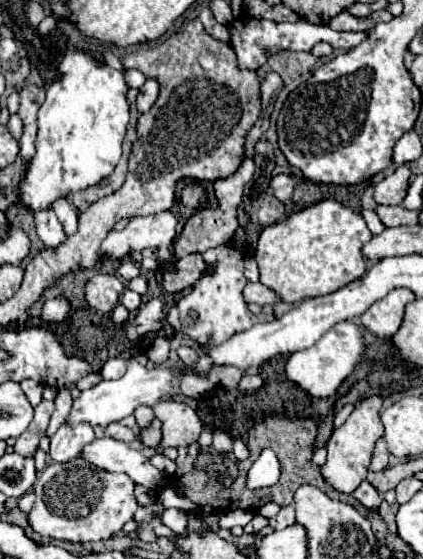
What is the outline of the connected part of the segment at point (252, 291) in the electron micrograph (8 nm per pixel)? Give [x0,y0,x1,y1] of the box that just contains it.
[244,282,280,306]

